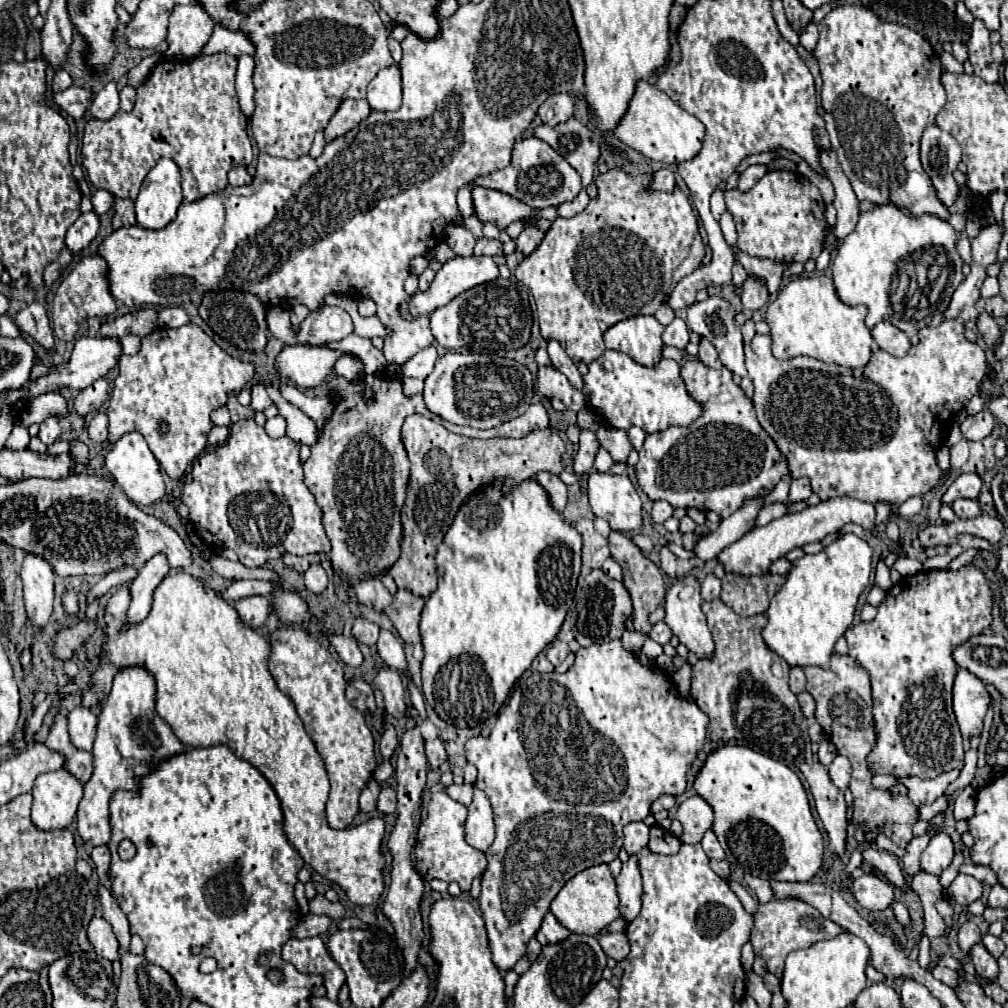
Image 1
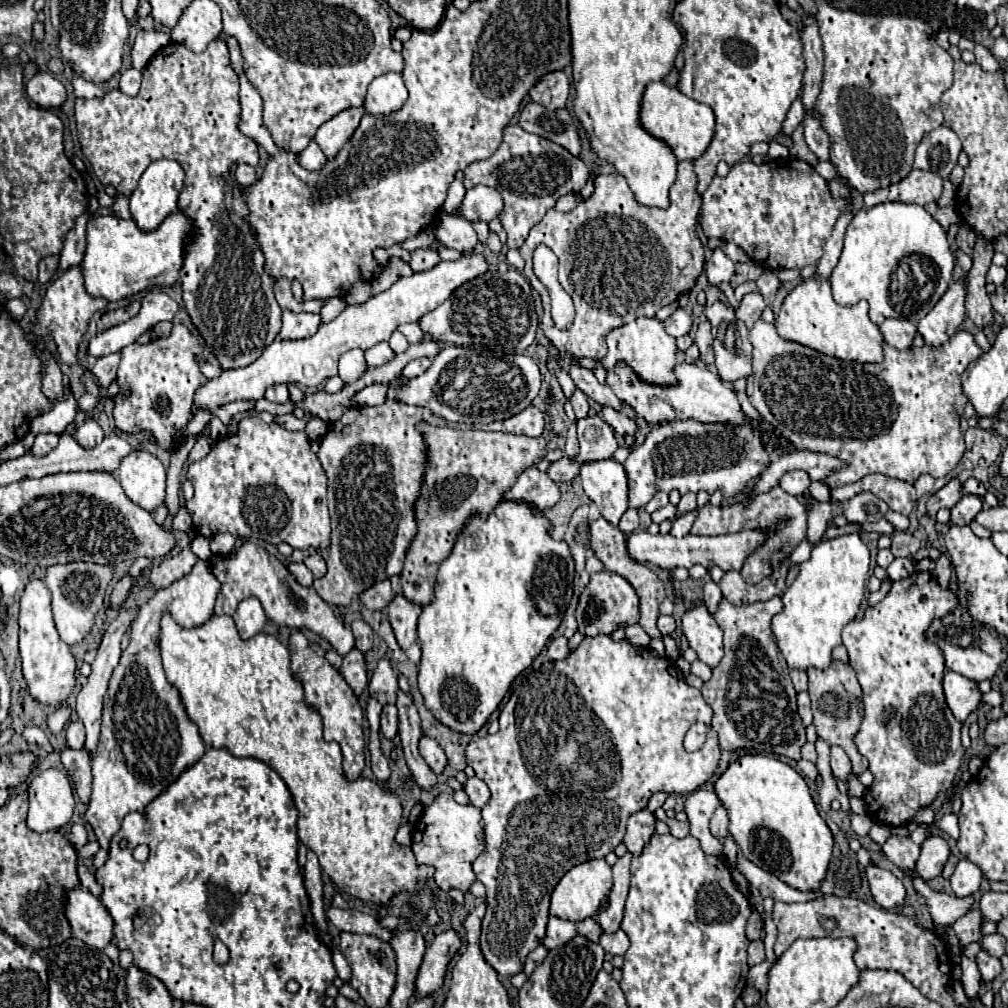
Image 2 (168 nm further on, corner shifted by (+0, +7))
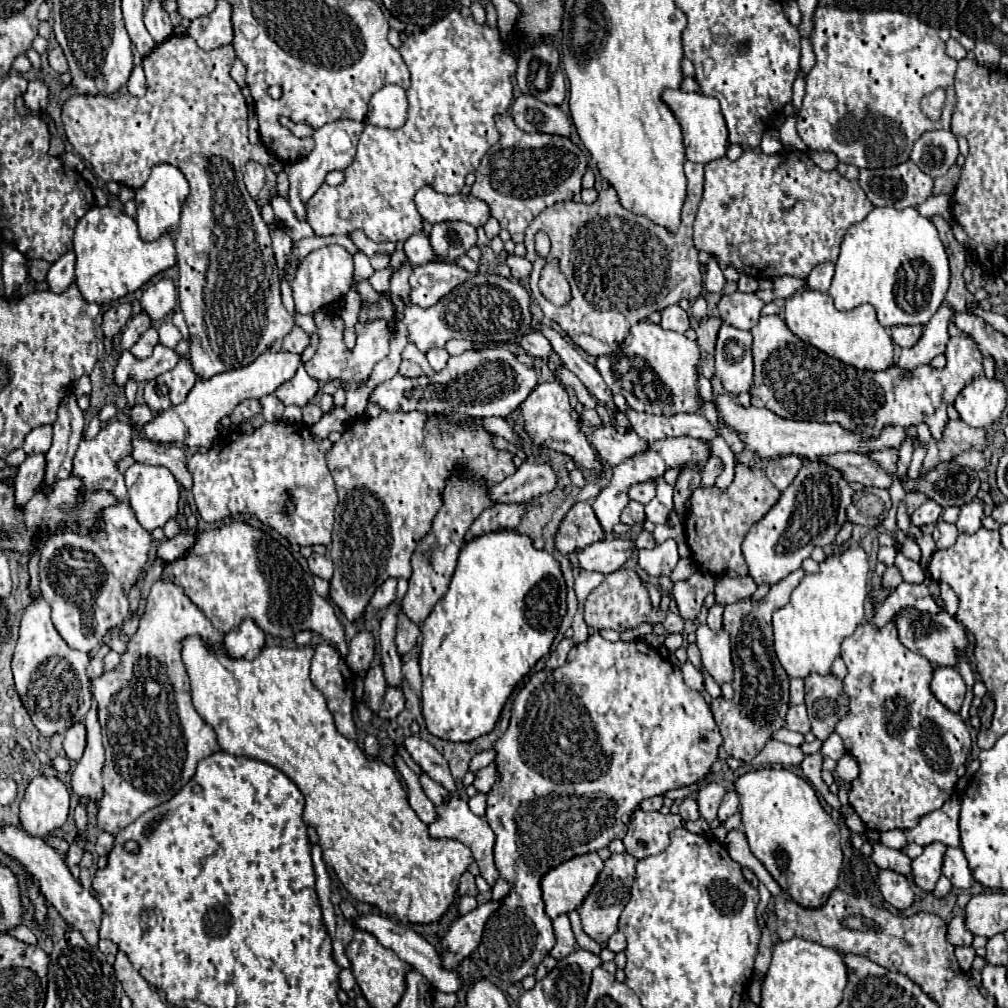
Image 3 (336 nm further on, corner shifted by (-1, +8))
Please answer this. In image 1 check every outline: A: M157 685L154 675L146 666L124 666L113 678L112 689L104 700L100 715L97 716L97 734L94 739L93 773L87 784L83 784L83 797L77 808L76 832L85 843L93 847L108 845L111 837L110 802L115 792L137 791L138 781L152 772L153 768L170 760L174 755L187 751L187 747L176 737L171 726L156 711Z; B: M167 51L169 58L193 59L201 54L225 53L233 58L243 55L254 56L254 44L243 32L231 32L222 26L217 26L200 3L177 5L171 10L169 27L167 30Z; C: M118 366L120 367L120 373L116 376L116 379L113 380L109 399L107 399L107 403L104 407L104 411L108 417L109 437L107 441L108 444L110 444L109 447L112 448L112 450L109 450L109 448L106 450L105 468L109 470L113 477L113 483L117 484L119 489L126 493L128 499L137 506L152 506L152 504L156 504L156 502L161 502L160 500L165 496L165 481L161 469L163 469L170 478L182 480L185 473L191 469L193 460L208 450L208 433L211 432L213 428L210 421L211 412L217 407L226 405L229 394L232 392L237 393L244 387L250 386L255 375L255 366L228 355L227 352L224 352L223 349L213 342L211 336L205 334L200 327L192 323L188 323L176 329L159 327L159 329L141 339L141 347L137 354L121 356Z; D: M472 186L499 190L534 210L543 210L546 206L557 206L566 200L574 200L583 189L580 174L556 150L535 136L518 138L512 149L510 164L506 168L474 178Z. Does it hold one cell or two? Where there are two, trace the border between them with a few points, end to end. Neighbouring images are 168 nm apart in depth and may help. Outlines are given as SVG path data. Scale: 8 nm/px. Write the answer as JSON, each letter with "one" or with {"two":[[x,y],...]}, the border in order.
{"A":"one","B":{"two":[[216,25],[205,45],[200,50],[201,53]]},"C":{"two":[[110,444],[129,430],[135,430],[143,438],[161,468]]},"D":"one"}

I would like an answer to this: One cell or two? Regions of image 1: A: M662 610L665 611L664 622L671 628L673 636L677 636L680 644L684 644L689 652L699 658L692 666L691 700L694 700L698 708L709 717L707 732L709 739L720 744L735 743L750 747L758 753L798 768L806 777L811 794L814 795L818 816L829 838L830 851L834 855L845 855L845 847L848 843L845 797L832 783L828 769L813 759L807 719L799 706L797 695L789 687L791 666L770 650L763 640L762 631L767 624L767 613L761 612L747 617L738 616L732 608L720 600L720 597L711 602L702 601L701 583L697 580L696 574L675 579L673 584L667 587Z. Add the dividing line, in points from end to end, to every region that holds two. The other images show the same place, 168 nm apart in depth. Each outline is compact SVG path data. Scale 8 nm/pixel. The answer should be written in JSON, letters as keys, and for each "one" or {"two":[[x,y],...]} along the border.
{"A":{"two":[[703,601],[700,606],[714,642],[714,650],[709,658],[699,659]]}}

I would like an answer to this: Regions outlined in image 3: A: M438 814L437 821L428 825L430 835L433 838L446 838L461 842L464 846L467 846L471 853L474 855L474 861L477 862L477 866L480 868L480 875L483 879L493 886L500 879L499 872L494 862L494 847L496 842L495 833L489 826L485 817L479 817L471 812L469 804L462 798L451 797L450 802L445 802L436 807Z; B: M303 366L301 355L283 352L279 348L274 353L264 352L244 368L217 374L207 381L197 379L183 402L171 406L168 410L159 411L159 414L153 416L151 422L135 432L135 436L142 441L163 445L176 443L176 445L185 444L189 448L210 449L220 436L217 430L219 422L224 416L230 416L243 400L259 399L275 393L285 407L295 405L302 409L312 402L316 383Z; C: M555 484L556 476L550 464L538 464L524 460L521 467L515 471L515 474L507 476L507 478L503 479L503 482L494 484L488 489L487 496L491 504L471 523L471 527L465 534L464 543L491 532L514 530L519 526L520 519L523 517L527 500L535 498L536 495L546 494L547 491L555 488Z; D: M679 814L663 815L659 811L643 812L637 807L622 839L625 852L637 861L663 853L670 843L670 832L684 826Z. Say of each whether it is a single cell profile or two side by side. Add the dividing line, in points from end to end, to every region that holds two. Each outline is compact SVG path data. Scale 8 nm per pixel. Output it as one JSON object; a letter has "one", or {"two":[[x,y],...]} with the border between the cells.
{"A":"one","B":{"two":[[301,363],[294,371],[294,374],[275,392]]},"C":{"two":[[525,503],[508,503],[491,504]]},"D":"one"}

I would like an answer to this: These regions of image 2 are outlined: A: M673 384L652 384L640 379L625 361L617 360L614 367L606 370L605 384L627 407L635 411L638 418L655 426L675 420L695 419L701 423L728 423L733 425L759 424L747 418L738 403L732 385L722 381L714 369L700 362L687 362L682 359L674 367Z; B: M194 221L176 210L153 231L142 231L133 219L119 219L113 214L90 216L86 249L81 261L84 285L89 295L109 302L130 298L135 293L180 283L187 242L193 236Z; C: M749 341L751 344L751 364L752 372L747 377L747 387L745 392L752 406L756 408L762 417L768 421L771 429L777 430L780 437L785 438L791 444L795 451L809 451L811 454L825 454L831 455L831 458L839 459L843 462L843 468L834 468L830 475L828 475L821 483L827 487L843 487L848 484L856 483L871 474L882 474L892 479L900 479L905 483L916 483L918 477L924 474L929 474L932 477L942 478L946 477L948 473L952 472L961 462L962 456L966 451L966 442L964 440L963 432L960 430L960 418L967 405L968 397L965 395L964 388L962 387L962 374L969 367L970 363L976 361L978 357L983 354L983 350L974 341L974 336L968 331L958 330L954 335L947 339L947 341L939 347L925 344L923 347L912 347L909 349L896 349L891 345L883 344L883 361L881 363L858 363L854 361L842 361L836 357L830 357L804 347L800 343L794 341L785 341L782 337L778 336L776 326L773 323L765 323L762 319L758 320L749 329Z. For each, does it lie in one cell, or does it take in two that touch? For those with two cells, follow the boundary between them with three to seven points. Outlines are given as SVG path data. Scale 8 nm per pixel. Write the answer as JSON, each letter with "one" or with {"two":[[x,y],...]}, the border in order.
{"A":"one","B":"one","C":"one"}

